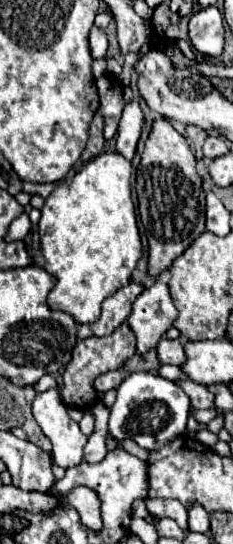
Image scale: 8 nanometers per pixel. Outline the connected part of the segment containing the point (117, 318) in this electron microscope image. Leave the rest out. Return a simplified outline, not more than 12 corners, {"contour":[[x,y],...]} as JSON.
{"contour":[[127,284],[103,302],[101,318],[79,324],[79,340],[109,336],[121,326],[135,298],[139,284]]}

